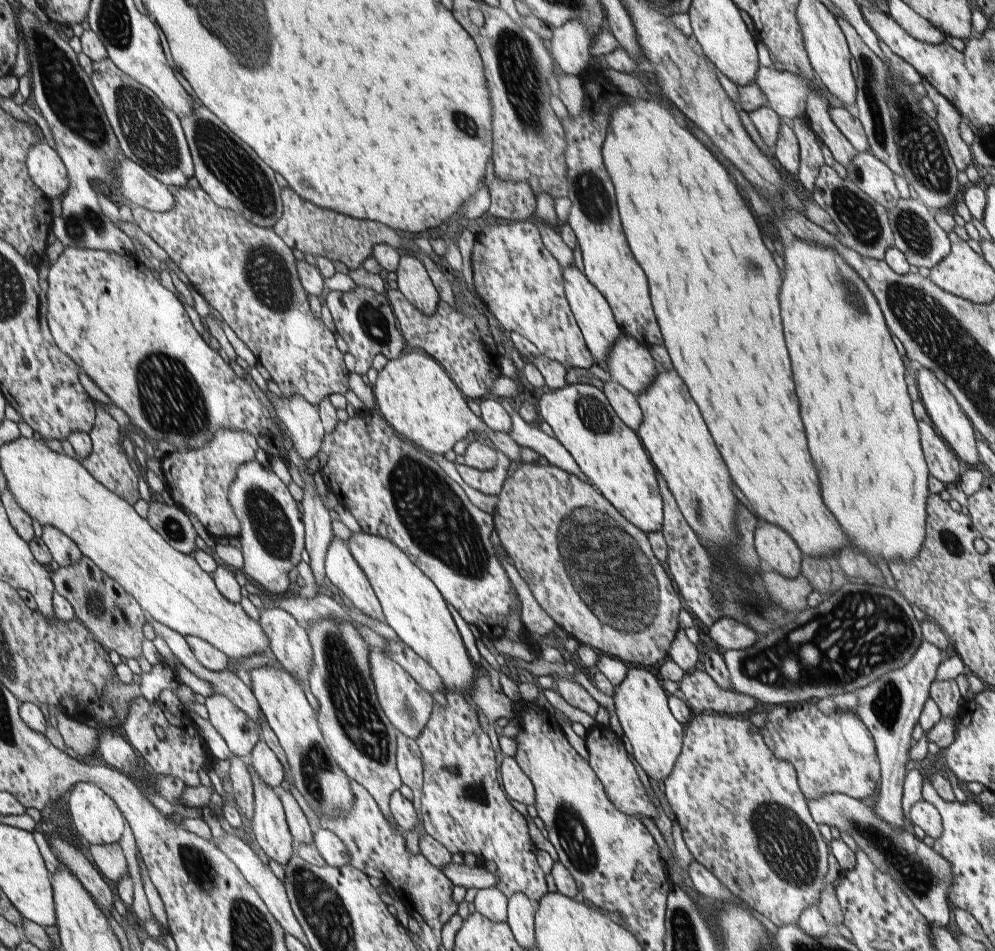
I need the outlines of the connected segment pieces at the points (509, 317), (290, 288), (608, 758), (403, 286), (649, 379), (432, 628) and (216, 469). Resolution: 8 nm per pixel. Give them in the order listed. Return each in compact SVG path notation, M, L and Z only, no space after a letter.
M528 220L516 221L513 224L488 225L482 228L482 232L476 234L471 253L471 268L474 288L479 298L489 312L498 319L506 334L511 332L521 334L539 350L540 355L562 363L565 369L570 367L589 369L596 364L567 299L566 280L563 277L561 263L546 248L538 224Z
M186 184L183 187L173 186L172 194L176 204L163 213L138 205L131 206L135 224L166 251L169 258L186 274L190 284L194 284L194 288L208 304L218 310L224 322L230 322L230 328L268 370L282 394L285 397L302 395L315 407L330 394L346 394L349 384L348 370L342 362L344 354L338 350L334 334L324 326L320 318L314 316L308 306L308 294L298 280L292 250L282 242L283 238L274 234L276 229L256 226L237 212L220 208L202 187L188 188Z
M596 725L587 731L584 740L589 752L589 763L597 776L601 777L602 784L605 784L605 795L609 797L613 805L623 813L640 819L644 816L653 821L659 818L656 804L640 782L636 766L634 766L632 758L628 756L628 752L624 750L622 740L616 734L608 732L604 728L598 728Z
M406 254L401 256L395 273L397 274L398 289L401 289L406 298L423 313L431 315L434 314L440 302L440 296L438 296L424 265L416 258L416 255Z
M622 333L607 361L606 372L612 380L624 385L635 397L648 391L659 376L660 366L648 350Z
M364 531L352 533L347 540L354 560L372 581L374 592L381 601L385 622L388 623L414 652L427 660L442 677L448 692L471 694L474 684L474 667L460 632L450 616L450 610L438 592L437 585L397 544L386 537Z
M223 429L204 448L174 451L163 457L161 469L166 492L178 507L196 515L214 539L238 537L242 524L230 502L230 488L237 478L239 467L256 460L259 448L254 435L246 431Z

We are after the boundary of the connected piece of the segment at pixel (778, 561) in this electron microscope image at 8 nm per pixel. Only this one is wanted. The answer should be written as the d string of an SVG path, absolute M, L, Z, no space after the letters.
M759 520L754 546L758 556L776 572L788 578L796 578L801 574L804 554L795 540L778 525Z

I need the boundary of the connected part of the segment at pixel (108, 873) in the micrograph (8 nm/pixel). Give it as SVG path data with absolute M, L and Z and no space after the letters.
M119 843L109 845L89 845L90 854L94 858L94 864L101 872L102 876L106 876L108 880L117 882L128 873L126 864L126 856L122 851Z

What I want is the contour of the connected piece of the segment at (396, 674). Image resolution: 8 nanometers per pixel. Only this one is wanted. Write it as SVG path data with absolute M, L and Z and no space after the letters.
M370 650L369 665L382 710L388 714L389 720L398 732L416 740L423 734L423 730L434 712L432 696L414 680L413 676L410 676L409 672L406 672L405 668L402 668L401 664L398 664L385 652Z

